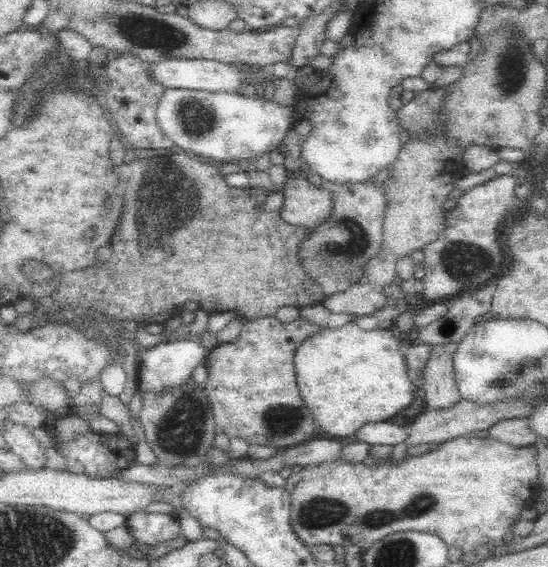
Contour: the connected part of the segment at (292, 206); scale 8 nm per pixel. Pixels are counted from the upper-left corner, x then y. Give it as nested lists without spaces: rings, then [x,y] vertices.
[[[287,172],[287,184],[280,193],[285,195],[283,220],[304,229],[325,223],[334,212],[334,196],[327,190],[313,186],[306,176]]]

